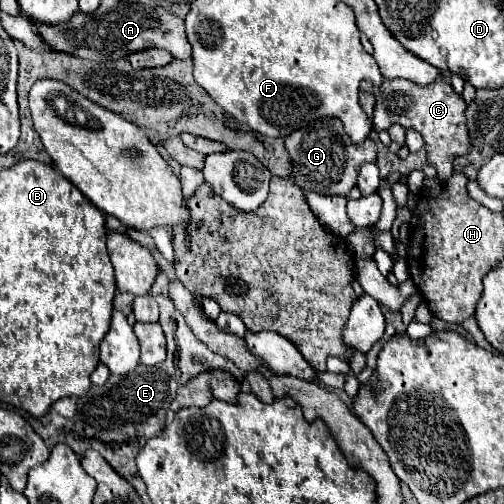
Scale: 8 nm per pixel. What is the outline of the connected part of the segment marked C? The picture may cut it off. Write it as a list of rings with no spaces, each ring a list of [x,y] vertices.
[[[439,77],[431,85],[417,85],[407,79],[393,79],[393,81],[383,81],[381,87],[375,87],[371,81],[361,83],[363,91],[373,91],[377,97],[375,109],[373,109],[373,125],[377,131],[389,129],[389,125],[399,123],[405,129],[415,129],[423,141],[425,149],[429,155],[435,155],[435,161],[427,161],[437,169],[437,177],[441,183],[445,183],[451,177],[453,171],[453,159],[467,155],[471,151],[471,139],[469,139],[469,129],[467,129],[467,119],[465,119],[465,101],[461,95],[457,95],[451,85]]]

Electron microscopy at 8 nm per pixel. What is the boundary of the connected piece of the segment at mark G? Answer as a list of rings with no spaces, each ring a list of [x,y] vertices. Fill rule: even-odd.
[[[329,117],[313,121],[307,129],[297,129],[285,137],[285,149],[291,157],[291,177],[303,191],[341,197],[347,197],[355,187],[361,163],[377,159],[377,147],[371,139],[367,139],[363,145],[353,145],[343,131],[343,123]]]

